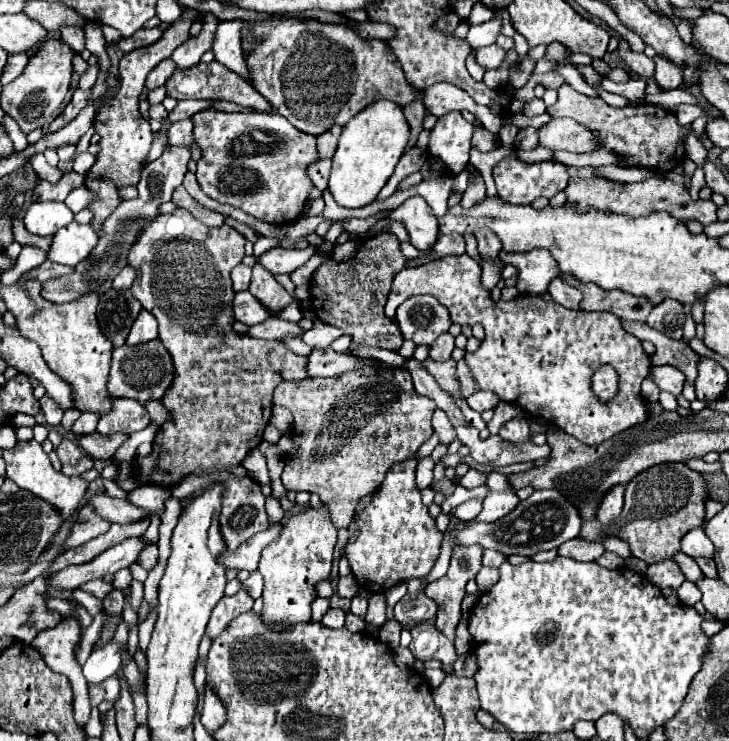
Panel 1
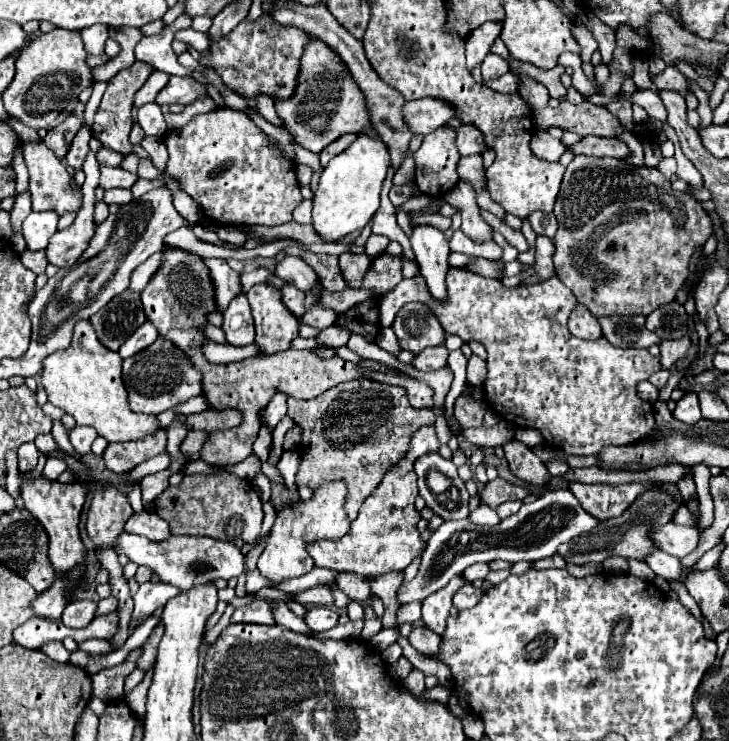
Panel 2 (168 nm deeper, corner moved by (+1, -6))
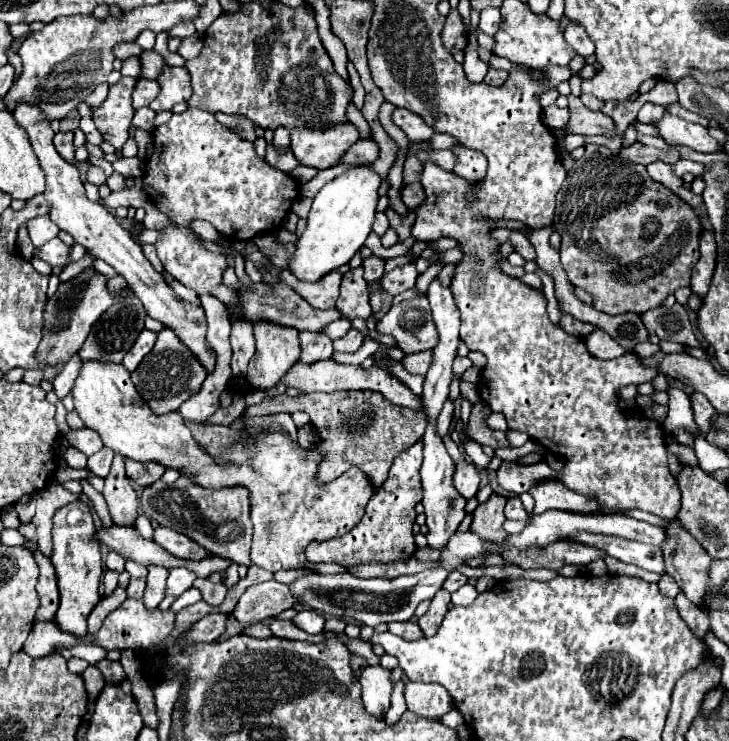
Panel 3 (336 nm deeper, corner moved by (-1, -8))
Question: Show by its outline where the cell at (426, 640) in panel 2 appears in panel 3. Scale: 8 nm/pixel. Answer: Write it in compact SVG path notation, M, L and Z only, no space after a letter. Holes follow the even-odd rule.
M408 620L408 622L390 622L388 632L396 634L396 636L400 636L404 640L420 640L420 638L424 638L424 632L412 620Z

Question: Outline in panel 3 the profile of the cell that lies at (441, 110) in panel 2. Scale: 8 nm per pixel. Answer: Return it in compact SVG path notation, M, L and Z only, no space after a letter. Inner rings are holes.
M396 108L392 118L394 118L394 124L400 126L406 132L410 142L424 142L424 140L430 140L436 134L418 114L414 114L406 108Z

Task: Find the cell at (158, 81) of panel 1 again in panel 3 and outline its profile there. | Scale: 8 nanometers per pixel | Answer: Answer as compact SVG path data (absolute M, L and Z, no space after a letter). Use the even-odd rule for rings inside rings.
M140 78L134 88L134 94L132 94L132 106L136 110L142 106L150 106L150 102L158 96L158 92L160 92L160 84L156 80Z

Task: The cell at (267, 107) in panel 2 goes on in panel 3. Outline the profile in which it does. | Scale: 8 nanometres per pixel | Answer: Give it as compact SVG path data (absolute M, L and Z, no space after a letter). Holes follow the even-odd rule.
M278 126L278 128L274 130L274 146L276 146L278 150L286 150L286 148L290 146L288 140L290 140L290 130L288 130L286 126Z

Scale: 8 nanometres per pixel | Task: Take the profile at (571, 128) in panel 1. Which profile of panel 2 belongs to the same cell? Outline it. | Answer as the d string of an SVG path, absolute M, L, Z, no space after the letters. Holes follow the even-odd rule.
M586 136L582 142L572 146L574 154L586 156L610 156L610 158L626 158L630 156L628 146L618 138L600 138L600 136Z

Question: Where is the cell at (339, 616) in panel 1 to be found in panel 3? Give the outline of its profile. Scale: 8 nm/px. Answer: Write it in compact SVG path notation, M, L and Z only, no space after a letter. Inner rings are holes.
M304 608L304 610L298 612L294 622L296 622L298 628L302 628L308 634L320 634L324 630L326 618L324 618L324 614L320 614L320 612L312 610L312 608Z

